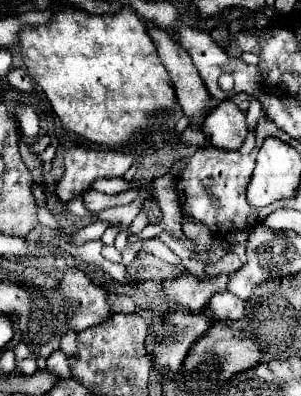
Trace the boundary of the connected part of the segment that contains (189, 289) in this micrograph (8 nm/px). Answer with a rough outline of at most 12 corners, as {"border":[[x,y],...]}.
{"border":[[226,275],[164,281],[168,299],[188,313],[226,289]]}

